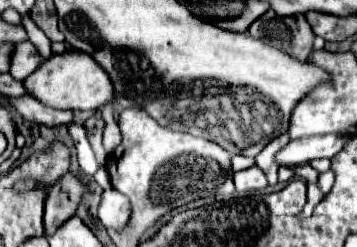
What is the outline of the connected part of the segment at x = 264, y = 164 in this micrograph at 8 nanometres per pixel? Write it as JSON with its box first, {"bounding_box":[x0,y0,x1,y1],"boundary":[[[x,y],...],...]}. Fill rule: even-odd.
{"bounding_box":[256,135,290,185],"boundary":[[[280,135],[280,137],[272,139],[272,141],[260,151],[260,155],[256,157],[256,165],[266,173],[270,185],[276,185],[276,183],[278,183],[278,175],[276,175],[276,173],[278,173],[278,167],[276,167],[276,163],[274,163],[274,155],[276,155],[276,151],[280,151],[280,147],[284,147],[284,143],[288,143],[288,141],[290,141],[288,135]]]}

